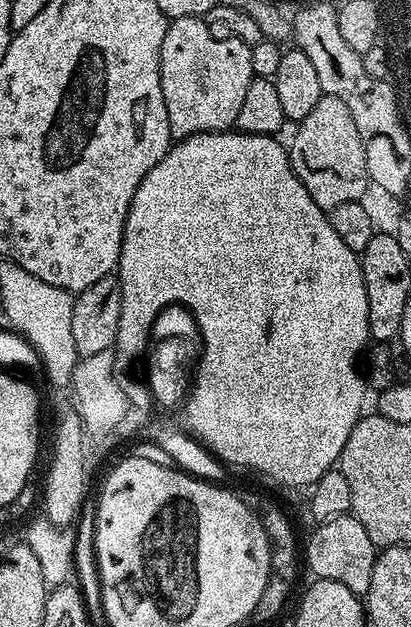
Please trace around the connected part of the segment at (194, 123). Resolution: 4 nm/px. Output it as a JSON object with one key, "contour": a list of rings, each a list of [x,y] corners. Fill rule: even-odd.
{"contour":[[[186,16],[171,20],[165,30],[165,42],[161,42],[159,55],[159,77],[161,94],[165,98],[165,110],[169,114],[172,137],[182,138],[195,132],[226,132],[235,128],[235,119],[241,111],[249,82],[255,79],[251,61],[252,45],[240,40],[229,40],[214,36],[206,19]]]}

